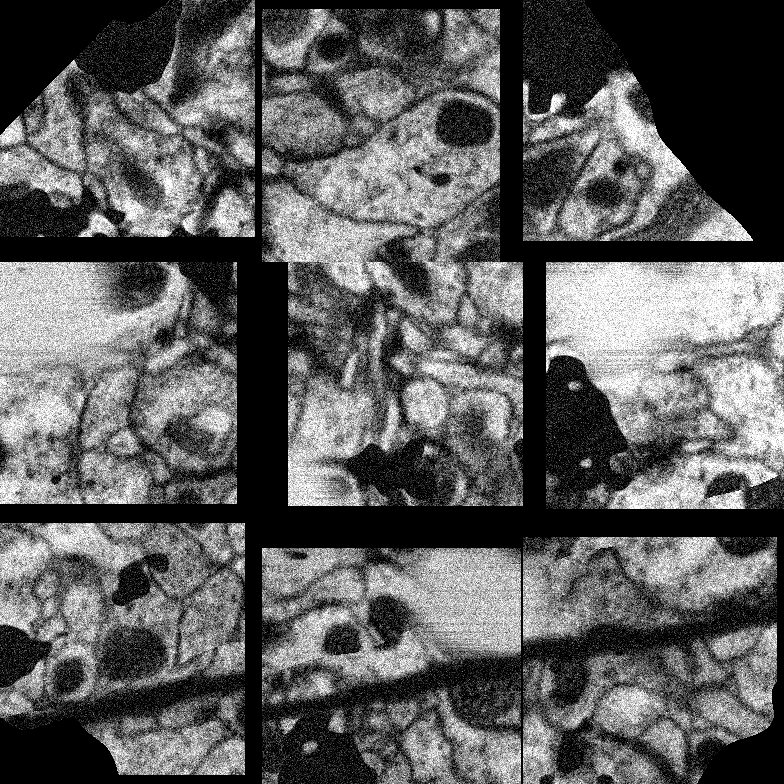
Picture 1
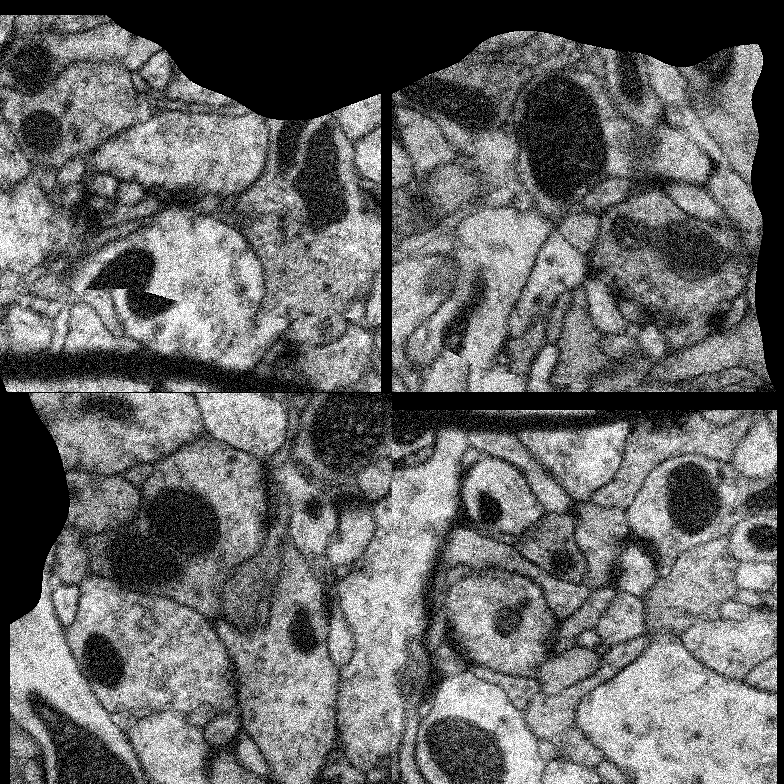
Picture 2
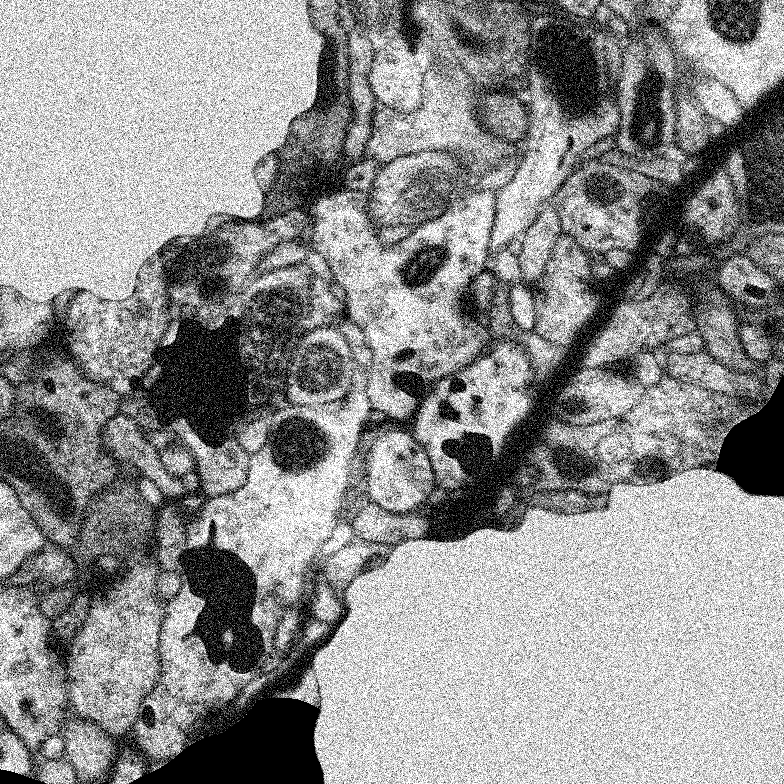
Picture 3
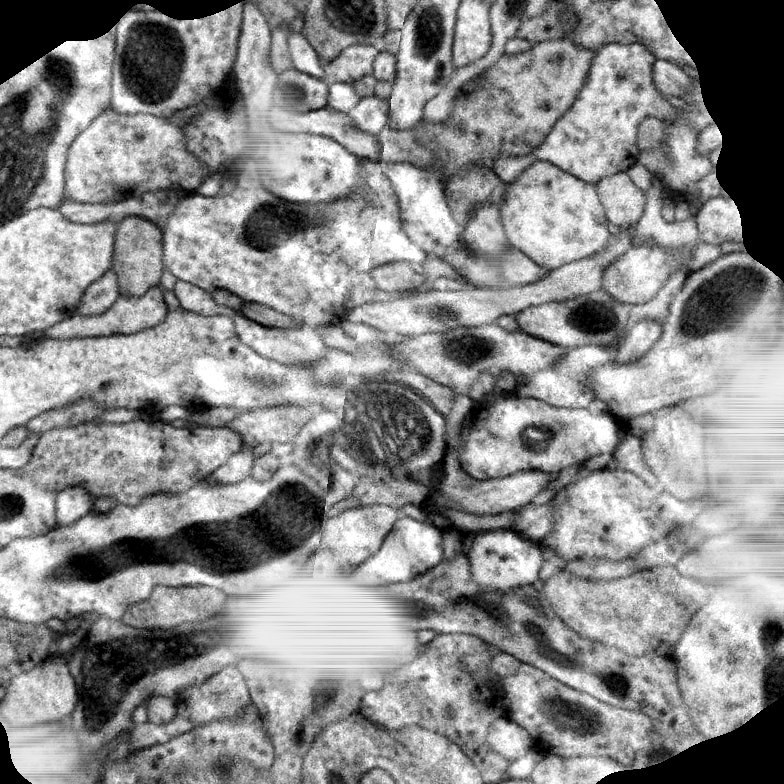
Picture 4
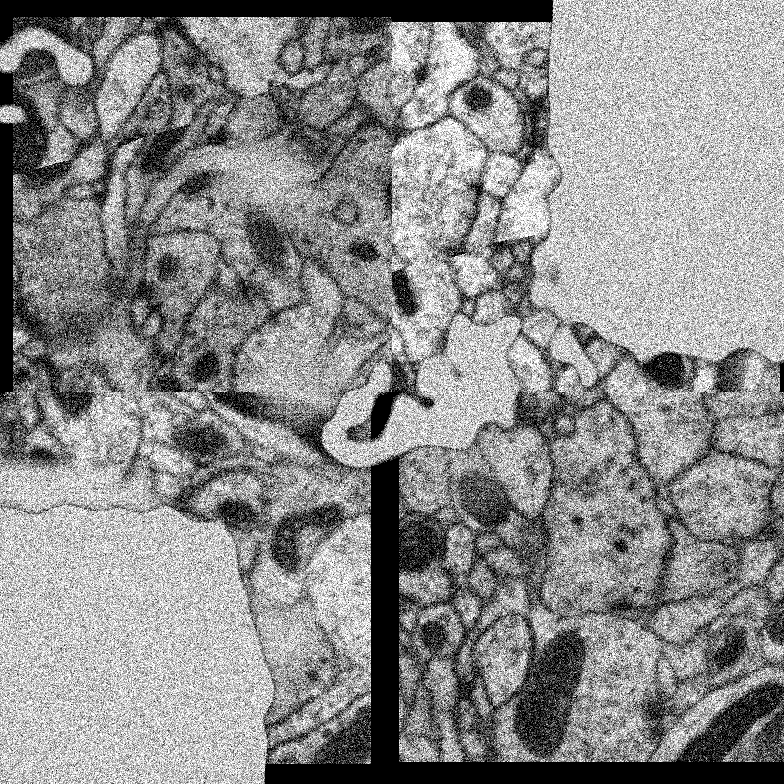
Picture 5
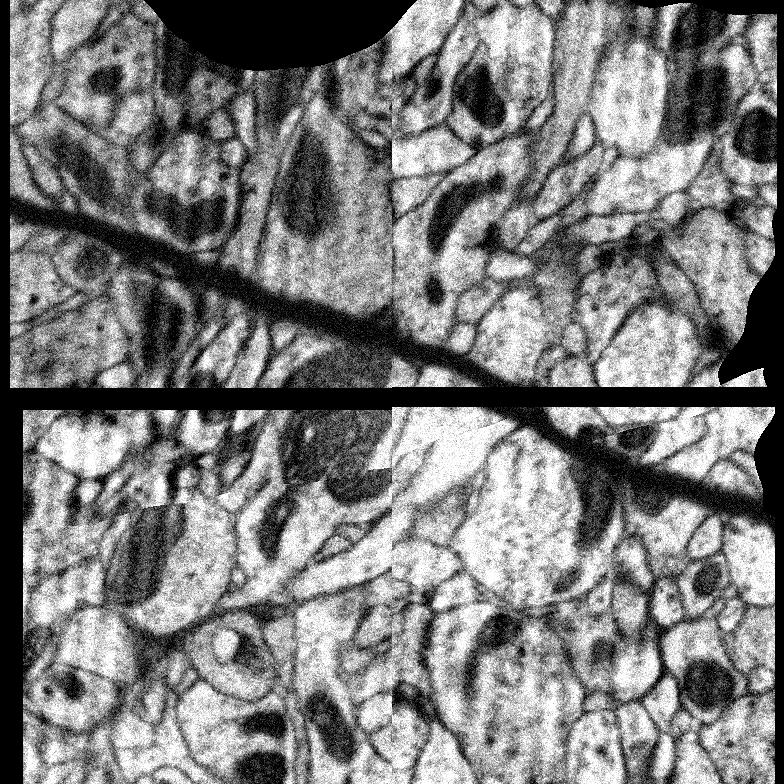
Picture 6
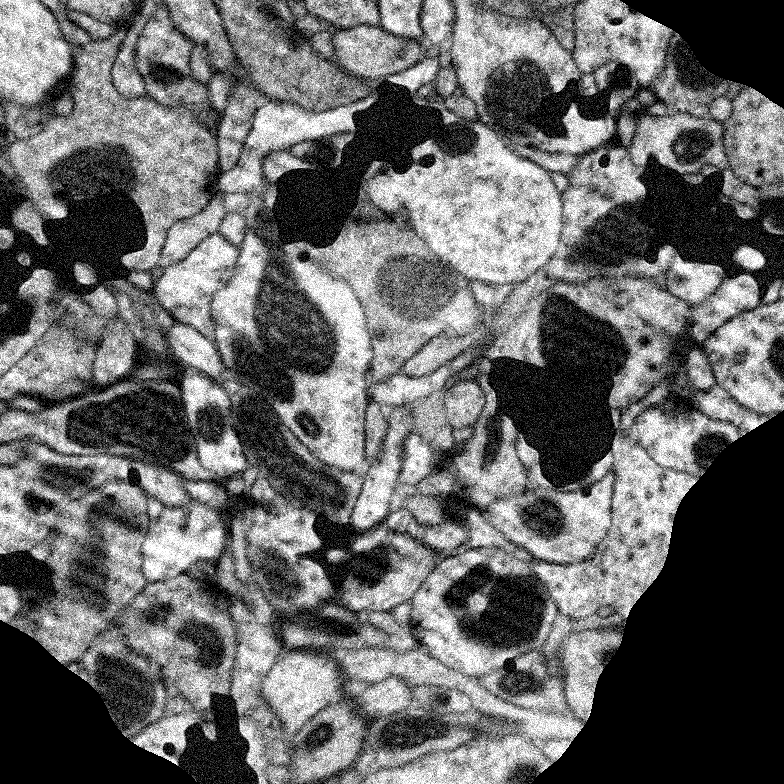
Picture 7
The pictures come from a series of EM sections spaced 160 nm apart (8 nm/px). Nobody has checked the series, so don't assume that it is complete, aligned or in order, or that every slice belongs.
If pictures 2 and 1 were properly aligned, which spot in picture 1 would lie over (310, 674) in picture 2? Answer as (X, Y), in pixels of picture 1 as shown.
(293, 250)

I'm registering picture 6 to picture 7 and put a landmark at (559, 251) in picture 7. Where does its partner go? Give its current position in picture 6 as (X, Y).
(541, 610)

